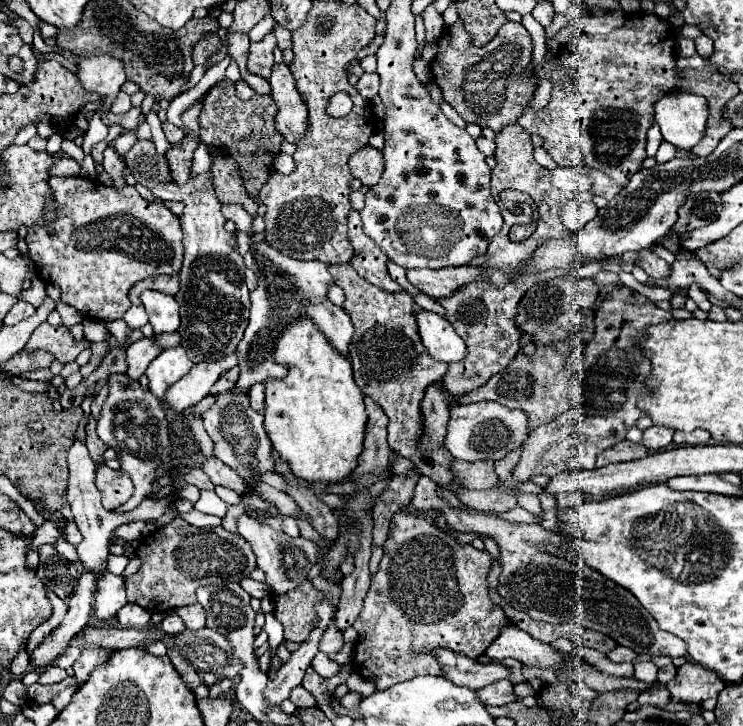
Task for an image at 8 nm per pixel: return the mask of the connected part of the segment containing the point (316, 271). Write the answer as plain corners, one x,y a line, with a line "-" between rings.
254,242
250,250
244,254
246,266
258,276
258,288
250,294
252,308
250,308
250,324
244,332
242,342
238,344
238,362
240,362
240,390
250,390
254,382
266,382
268,376
282,378
286,376
286,366
274,364
274,340
290,322
302,316
302,296
326,296
328,286
334,282
328,264
324,262
304,262
290,256
284,256
270,244

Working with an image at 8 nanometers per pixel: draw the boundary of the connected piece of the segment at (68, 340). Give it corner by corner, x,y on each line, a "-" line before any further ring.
42,324
42,328
34,330
28,344
26,344
26,352
34,352
34,350
46,350
50,354
56,356
56,360
60,360
62,364
74,362
76,356
86,350
90,346
90,342
86,338
82,338
80,342
72,338
72,334
58,326
50,326
50,324

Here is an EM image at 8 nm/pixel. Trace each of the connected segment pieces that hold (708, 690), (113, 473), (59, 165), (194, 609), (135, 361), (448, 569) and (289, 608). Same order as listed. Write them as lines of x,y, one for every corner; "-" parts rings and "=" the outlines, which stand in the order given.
686,662
684,666
680,666
676,678
666,684
674,702
686,700
696,704
704,702
706,698
716,698
724,686
726,682
718,674
694,662
=
106,464
96,468
96,486
102,494
102,506
108,512
114,512
122,504
126,504
134,492
130,478
122,470
112,470
=
63,157
58,159
50,169
51,176
71,177
78,176
81,165
72,158
=
198,602
196,604
190,604
190,606
178,608
176,614
184,620
186,628
190,628
190,630
204,628
204,624
206,624
206,612
202,612
202,606
=
142,338
138,342
134,342
132,346
128,346
128,376
132,380
138,380
144,370
148,368
148,364
162,352
162,348
156,344
156,338
=
398,512
390,522
380,570
372,578
362,612
354,622
354,628
358,630
354,654
356,672
366,680
376,682
378,690
386,690
394,684
420,676
422,666
426,666
426,674
442,676
436,656
432,654
434,648
452,648
454,652
468,654
470,658
482,656
508,624
504,610
494,604
488,594
490,568
492,558
486,550
476,550
470,544
458,544
448,532
438,530
430,518
412,512
=
306,580
290,592
272,594
272,600
274,600
274,616
284,626
284,638
306,640
318,622
316,604
322,600
322,592
318,592

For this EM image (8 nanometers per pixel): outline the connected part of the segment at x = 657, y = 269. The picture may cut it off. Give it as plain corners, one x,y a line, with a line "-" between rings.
650,250
638,252
636,264
638,264
648,276
652,276
652,278
666,278
666,272
670,272
670,266
668,266
662,258
658,258
656,254
652,254

